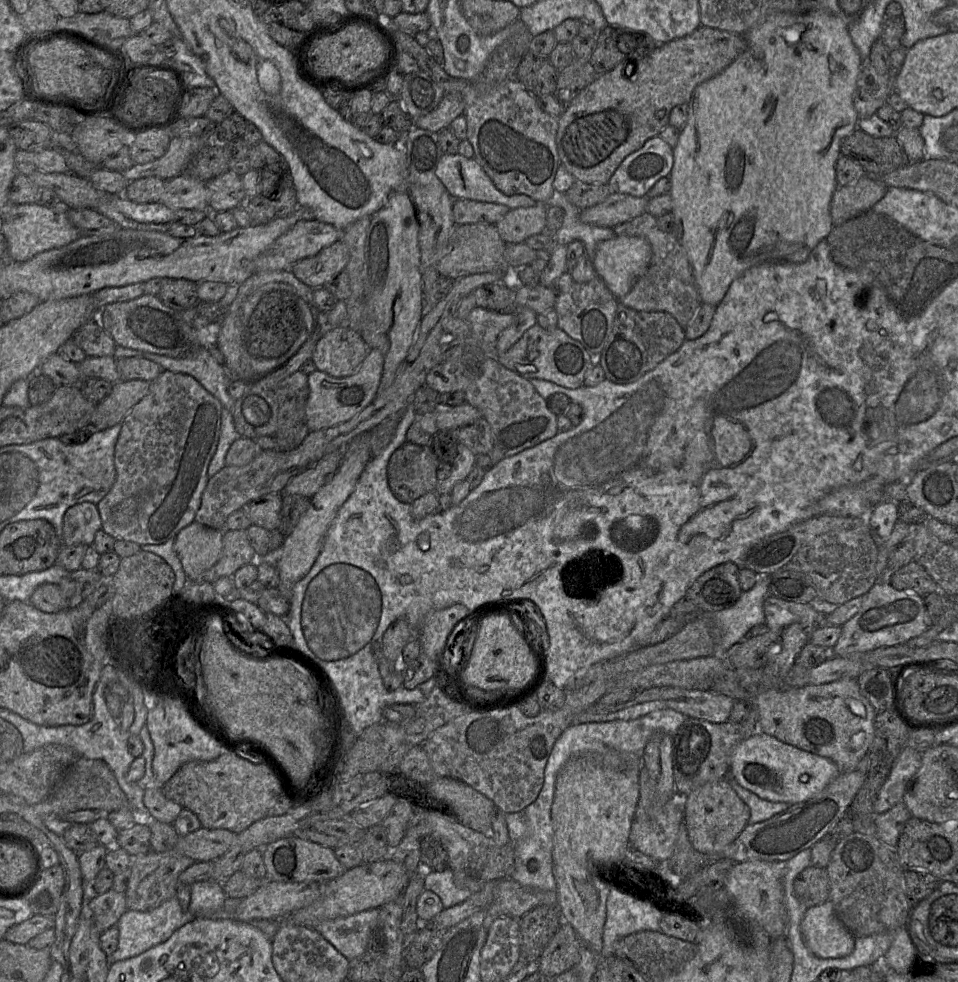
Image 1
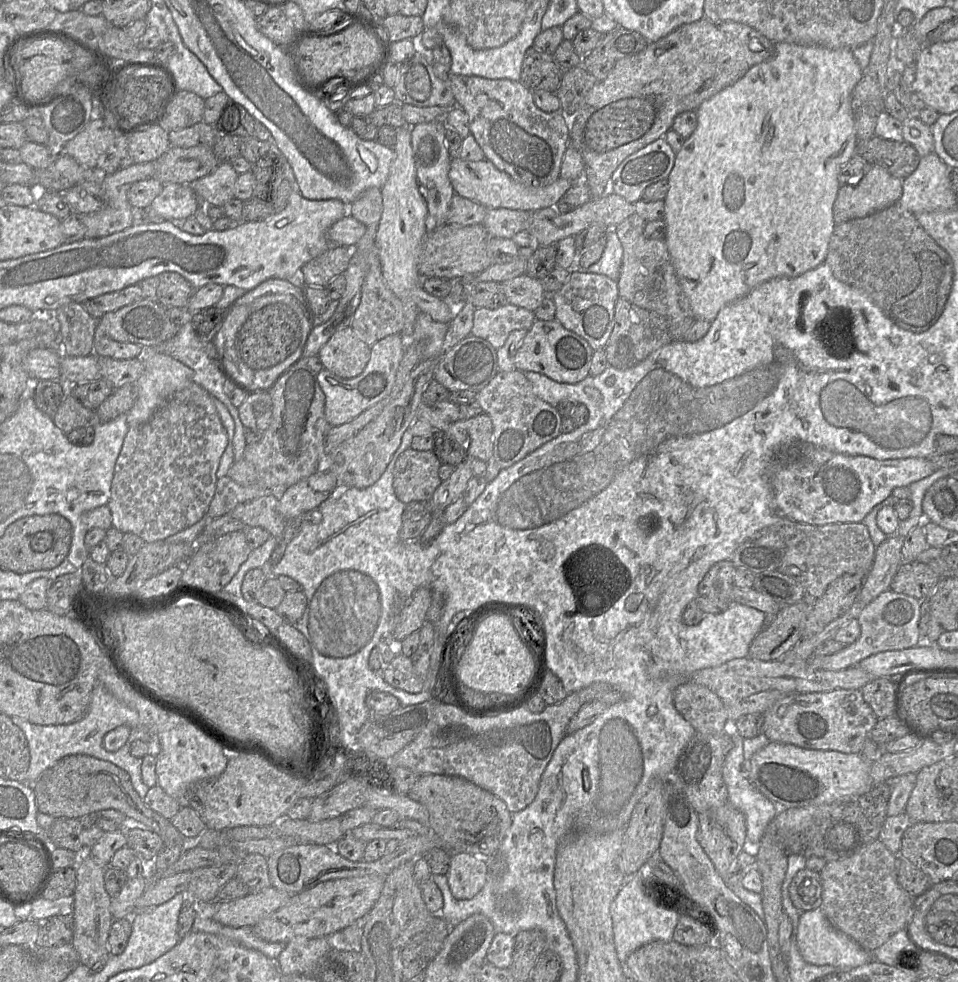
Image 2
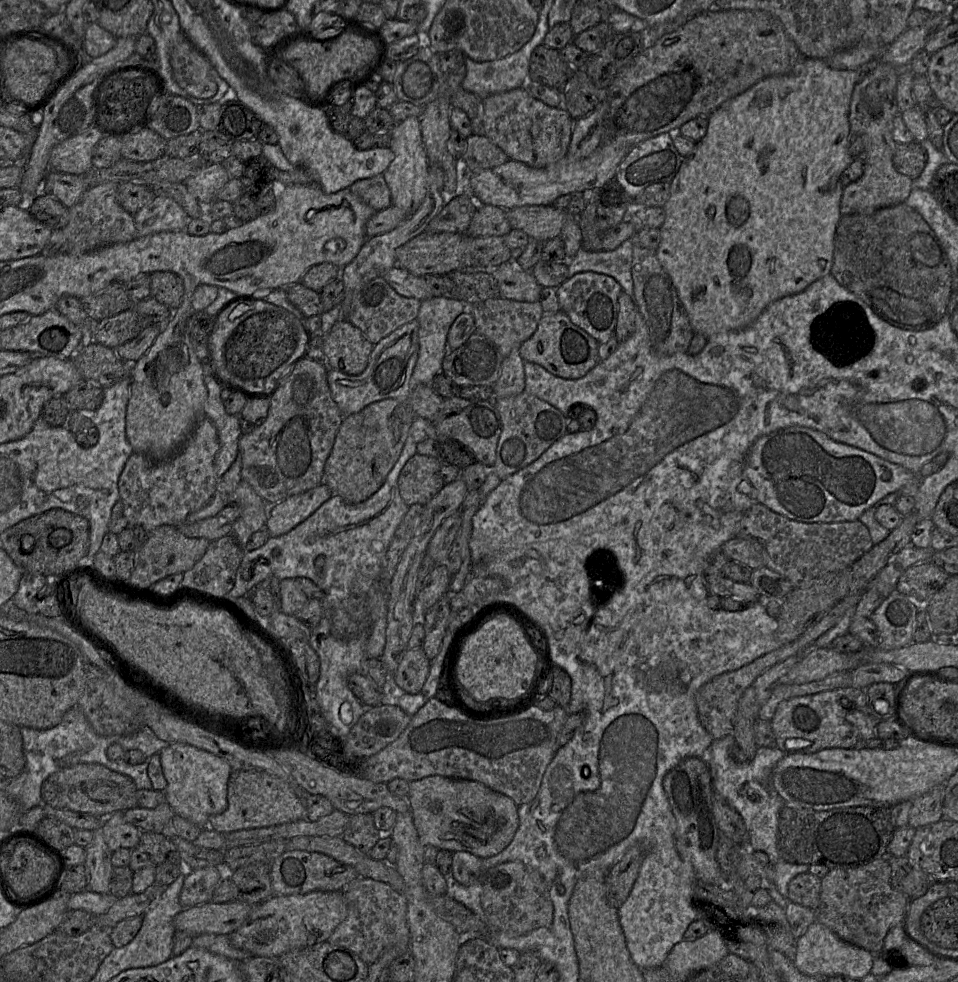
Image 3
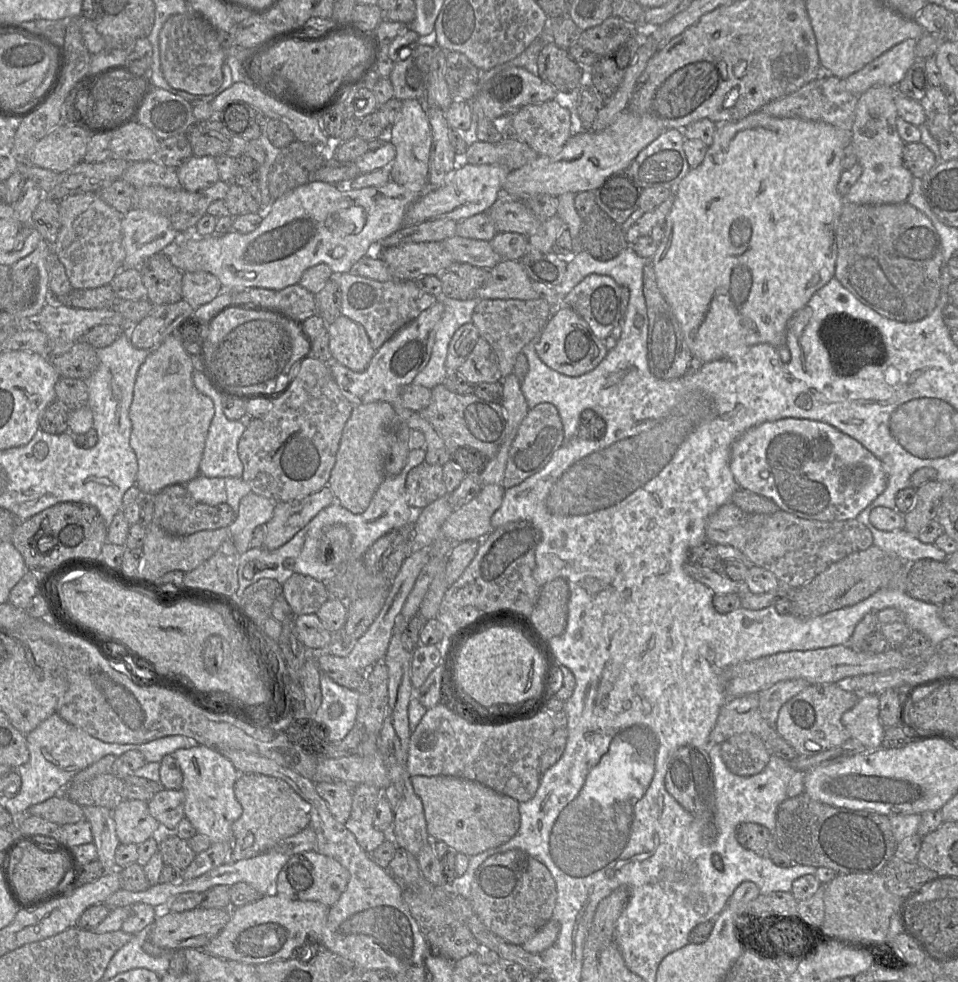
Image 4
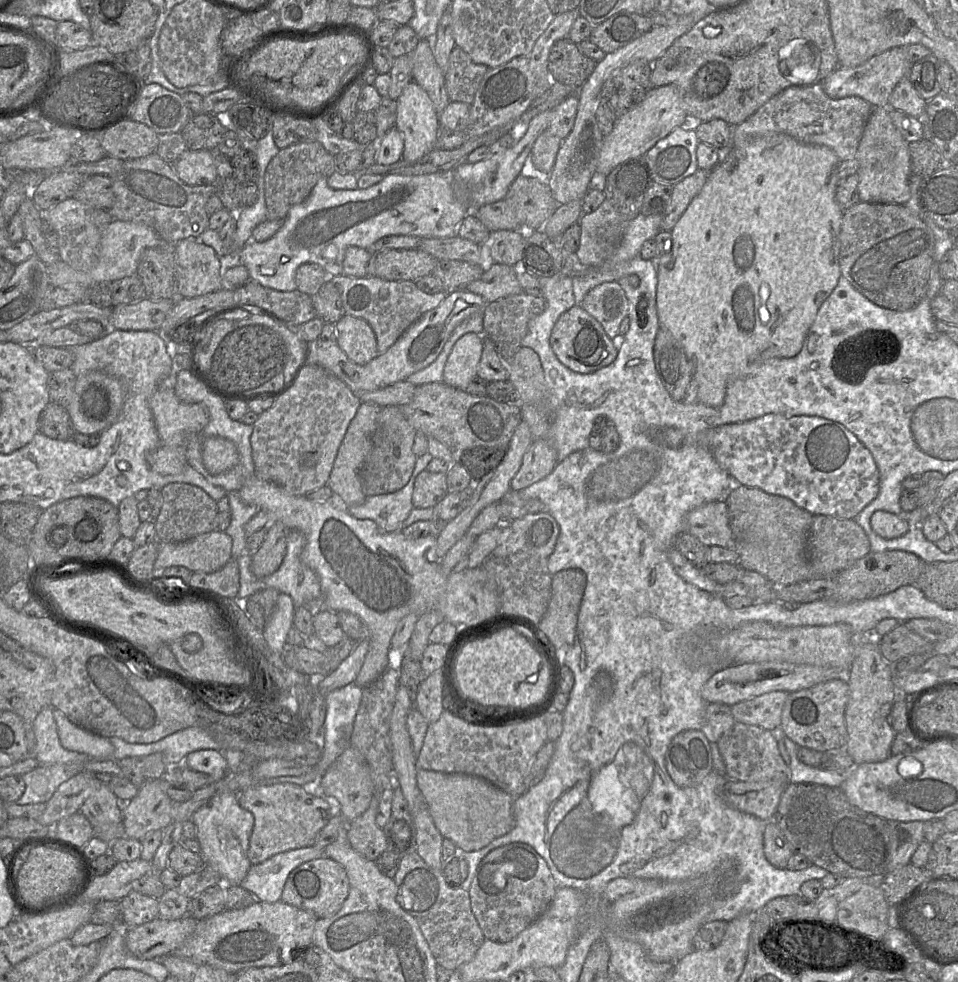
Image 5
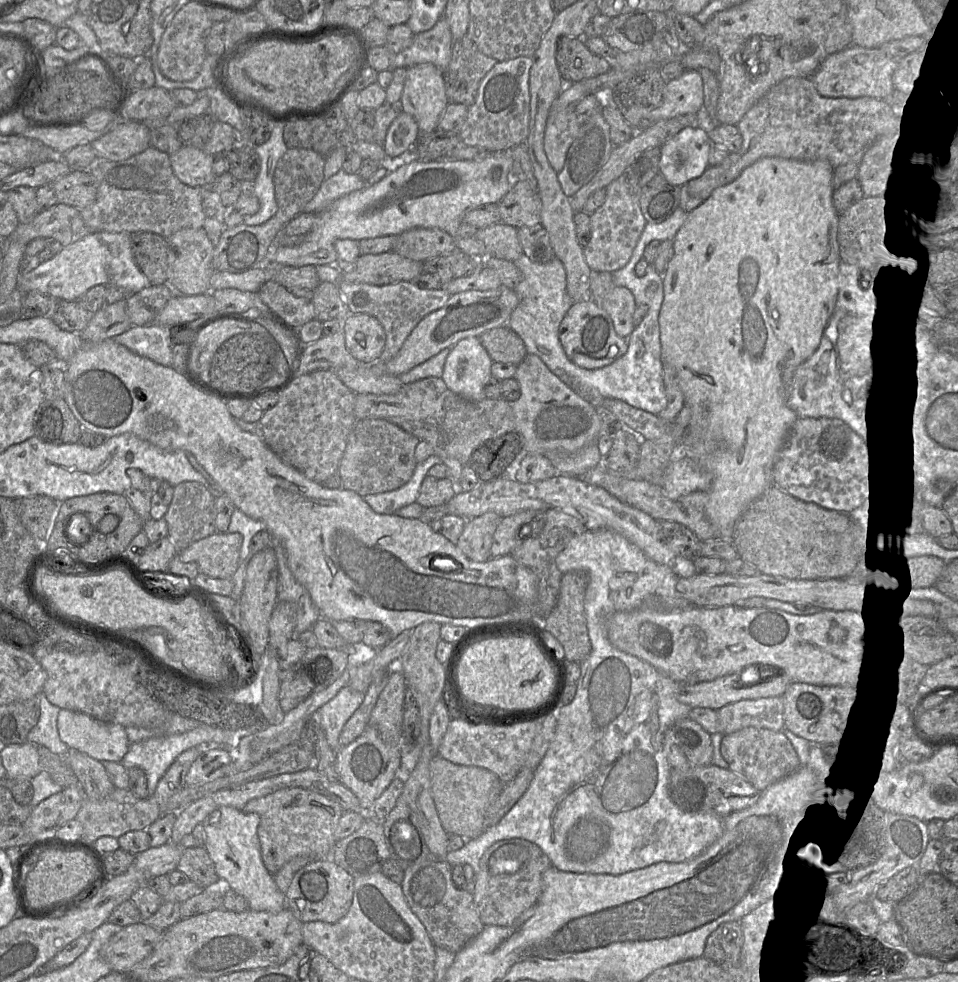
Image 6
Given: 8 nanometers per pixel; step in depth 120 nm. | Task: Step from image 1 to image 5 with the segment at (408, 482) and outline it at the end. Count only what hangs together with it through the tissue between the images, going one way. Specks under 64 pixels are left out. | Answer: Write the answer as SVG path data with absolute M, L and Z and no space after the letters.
M426 469L415 479L412 503L415 508L434 508L447 494L446 474L432 473Z

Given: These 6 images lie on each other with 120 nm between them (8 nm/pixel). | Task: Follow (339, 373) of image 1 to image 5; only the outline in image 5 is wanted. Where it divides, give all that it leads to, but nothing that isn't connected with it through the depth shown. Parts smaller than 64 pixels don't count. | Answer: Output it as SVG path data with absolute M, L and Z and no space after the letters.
M344 315L335 330L336 343L352 362L366 365L379 355L375 333L364 319Z

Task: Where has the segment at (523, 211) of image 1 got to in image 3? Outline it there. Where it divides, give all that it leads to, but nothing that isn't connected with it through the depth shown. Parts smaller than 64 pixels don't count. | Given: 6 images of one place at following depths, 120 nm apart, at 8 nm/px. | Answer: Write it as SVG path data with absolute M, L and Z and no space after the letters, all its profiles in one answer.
M485 204L478 206L466 233L472 237L505 236L511 229L505 209Z

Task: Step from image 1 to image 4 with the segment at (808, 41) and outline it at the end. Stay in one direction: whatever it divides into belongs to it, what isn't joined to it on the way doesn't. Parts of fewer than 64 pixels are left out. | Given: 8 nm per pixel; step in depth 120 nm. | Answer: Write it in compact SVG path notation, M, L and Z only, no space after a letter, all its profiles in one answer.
M761 111L754 112L735 122L714 122L716 131L702 163L681 179L674 188L674 202L665 221L665 233L658 249L650 260L658 288L670 306L683 333L692 357L708 363L739 355L757 344L770 344L779 348L781 358L789 362L790 353L785 347L786 330L791 318L801 310L815 292L835 275L837 259L837 227L845 200L837 189L843 172L843 150L849 136L841 129L824 122L800 118L777 118Z

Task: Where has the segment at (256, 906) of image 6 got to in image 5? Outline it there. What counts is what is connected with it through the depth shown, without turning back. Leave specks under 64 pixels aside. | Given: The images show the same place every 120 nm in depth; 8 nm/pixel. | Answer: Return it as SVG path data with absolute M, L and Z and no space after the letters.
M222 793L199 807L191 816L196 825L197 840L205 863L212 866L225 885L240 885L252 863L248 858L249 838L254 825L254 816L242 808L238 793Z

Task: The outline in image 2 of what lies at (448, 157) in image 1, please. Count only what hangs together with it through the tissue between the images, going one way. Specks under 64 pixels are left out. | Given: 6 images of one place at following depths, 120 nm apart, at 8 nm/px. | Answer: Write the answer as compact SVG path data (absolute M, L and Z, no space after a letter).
M460 157L451 160L448 175L457 195L477 202L487 209L506 208L527 212L555 206L574 184L571 180L559 177L552 184L544 187L528 187L514 181L487 159L475 162L462 160Z

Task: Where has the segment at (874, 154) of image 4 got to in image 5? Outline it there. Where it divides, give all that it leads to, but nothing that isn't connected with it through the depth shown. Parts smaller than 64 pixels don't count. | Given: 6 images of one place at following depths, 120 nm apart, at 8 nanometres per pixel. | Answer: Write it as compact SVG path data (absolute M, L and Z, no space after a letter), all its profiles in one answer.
M874 107L859 142L858 193L860 202L905 205L910 198L911 157L908 143L895 127L889 107Z

